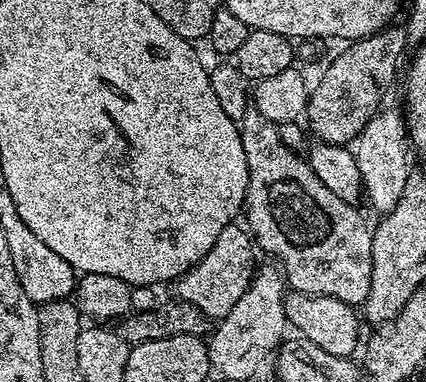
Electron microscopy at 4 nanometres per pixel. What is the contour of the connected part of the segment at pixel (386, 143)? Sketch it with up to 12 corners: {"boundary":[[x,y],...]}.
{"boundary":[[381,108],[350,145],[363,200],[394,211],[410,172],[406,117]]}

